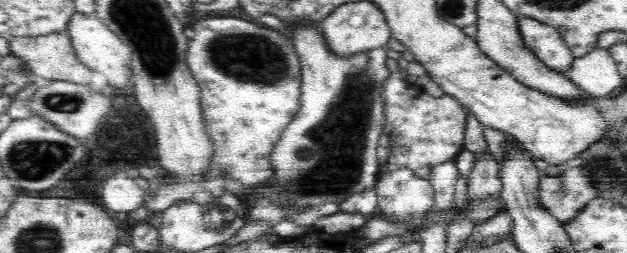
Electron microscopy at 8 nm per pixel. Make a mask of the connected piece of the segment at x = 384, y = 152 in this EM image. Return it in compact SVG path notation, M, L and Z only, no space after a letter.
M387 58L389 78L383 81L383 102L386 114L384 131L378 143L379 175L407 168L415 172L422 167L434 168L439 164L451 162L464 147L466 113L470 113L454 96L445 94L434 98L420 86L402 80L395 59Z

